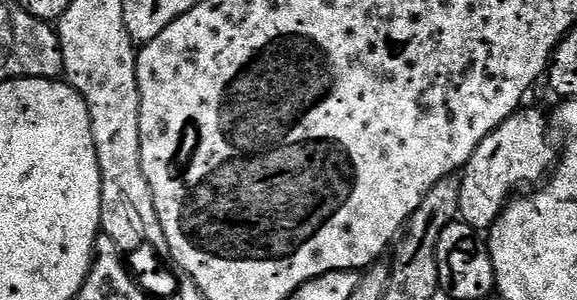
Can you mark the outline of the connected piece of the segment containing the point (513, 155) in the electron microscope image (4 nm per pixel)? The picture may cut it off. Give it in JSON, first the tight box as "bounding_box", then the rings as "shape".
{"bounding_box":[460,109,558,232],"shape":[[[518,109],[517,113],[499,124],[495,132],[482,140],[460,175],[460,221],[471,224],[471,228],[479,232],[488,231],[515,192],[525,188],[520,186],[525,186],[528,182],[540,183],[558,161],[558,147],[553,147],[553,142],[549,139],[550,119],[548,122],[539,111],[525,109]]]}

